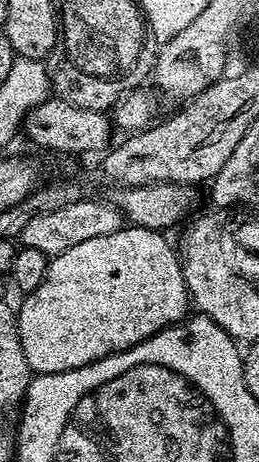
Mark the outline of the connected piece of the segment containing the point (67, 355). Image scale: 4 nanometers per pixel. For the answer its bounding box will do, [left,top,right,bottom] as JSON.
[16,224,190,374]

